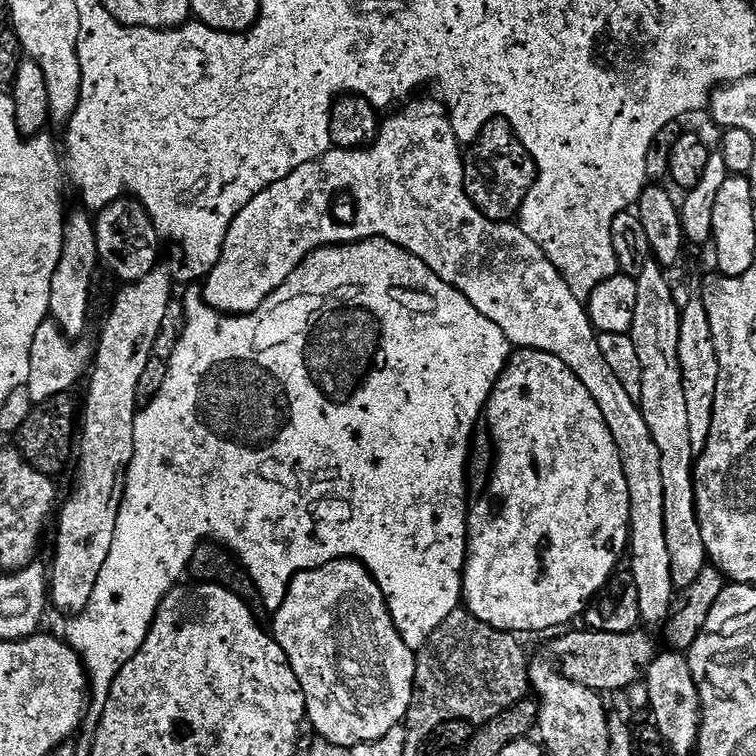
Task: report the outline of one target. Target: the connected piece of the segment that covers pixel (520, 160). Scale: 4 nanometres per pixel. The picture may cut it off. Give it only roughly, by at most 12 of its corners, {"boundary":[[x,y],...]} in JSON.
{"boundary":[[507,127],[467,149],[464,189],[483,216],[508,222],[536,163]]}

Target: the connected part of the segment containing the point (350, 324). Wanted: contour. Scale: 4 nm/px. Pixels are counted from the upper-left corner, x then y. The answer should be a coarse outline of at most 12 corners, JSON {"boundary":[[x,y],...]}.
{"boundary":[[389,240],[184,296],[69,619],[95,733],[201,542],[462,604],[506,334]]}

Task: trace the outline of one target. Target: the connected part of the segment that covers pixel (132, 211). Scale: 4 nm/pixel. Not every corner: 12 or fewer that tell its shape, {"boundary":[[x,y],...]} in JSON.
{"boundary":[[135,202],[101,209],[98,258],[125,284],[160,262],[162,242]]}

